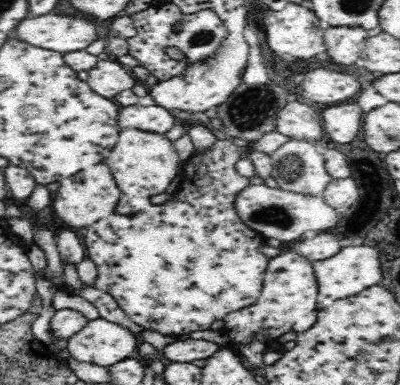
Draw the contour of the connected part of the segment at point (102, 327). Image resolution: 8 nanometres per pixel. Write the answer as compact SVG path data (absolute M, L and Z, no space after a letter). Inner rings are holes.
M105 318L89 320L79 333L66 341L71 358L103 367L115 365L127 357L136 356L140 341L130 329Z

